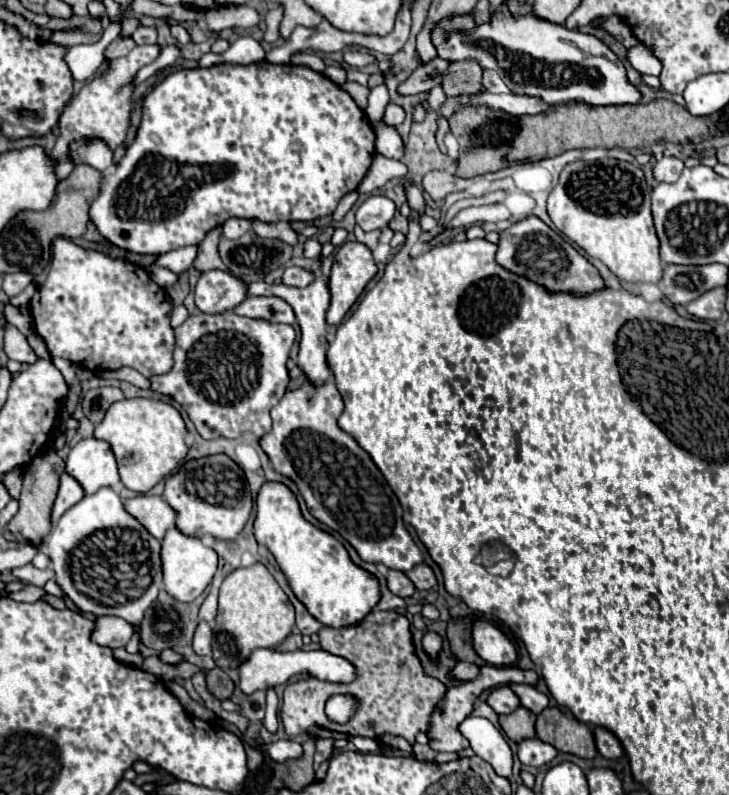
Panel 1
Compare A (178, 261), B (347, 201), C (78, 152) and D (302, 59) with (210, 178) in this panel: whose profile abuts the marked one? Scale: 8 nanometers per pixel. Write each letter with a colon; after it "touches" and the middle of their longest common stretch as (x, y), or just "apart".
A: touches (178, 248)
B: touches (340, 200)
C: touches (109, 169)
D: touches (307, 67)

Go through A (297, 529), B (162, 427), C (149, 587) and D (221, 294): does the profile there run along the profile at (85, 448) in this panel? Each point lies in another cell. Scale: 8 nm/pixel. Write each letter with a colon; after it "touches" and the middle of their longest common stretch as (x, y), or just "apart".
A: apart
B: touches (113, 454)
C: touches (98, 489)
D: apart

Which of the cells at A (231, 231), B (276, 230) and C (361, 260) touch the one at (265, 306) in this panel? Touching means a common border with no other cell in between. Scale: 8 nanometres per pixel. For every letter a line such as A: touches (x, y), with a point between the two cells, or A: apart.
A: apart
B: apart
C: apart

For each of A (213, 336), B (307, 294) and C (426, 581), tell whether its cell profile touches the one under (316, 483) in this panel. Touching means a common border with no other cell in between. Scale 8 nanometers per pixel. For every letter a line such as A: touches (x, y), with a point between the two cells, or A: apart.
A: touches (270, 415)
B: touches (318, 384)
C: touches (413, 565)

